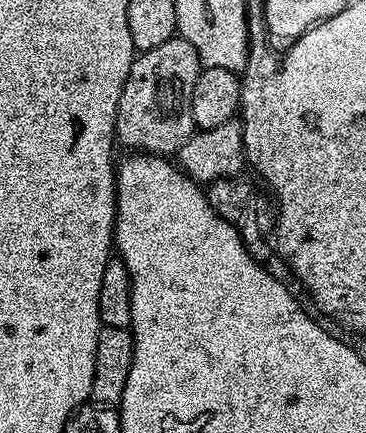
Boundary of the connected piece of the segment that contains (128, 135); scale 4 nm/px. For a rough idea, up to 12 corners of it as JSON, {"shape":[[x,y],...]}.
{"shape":[[181,38],[135,55],[116,140],[169,157],[204,65]]}

